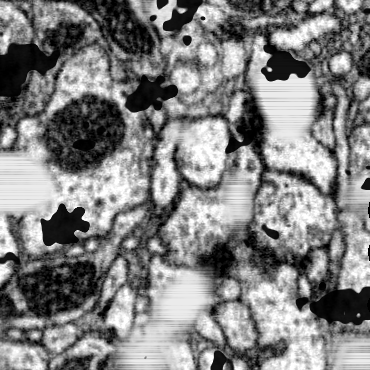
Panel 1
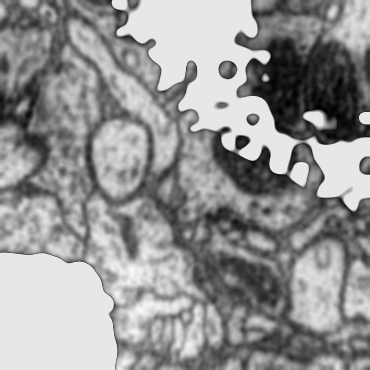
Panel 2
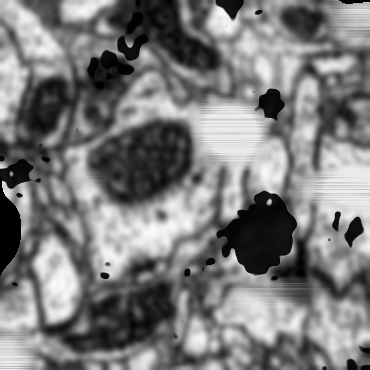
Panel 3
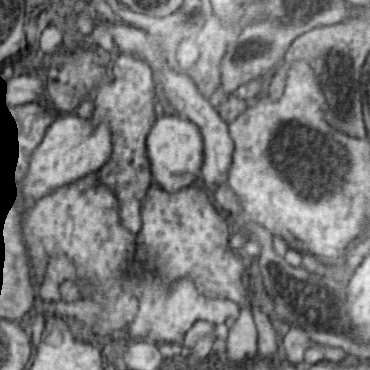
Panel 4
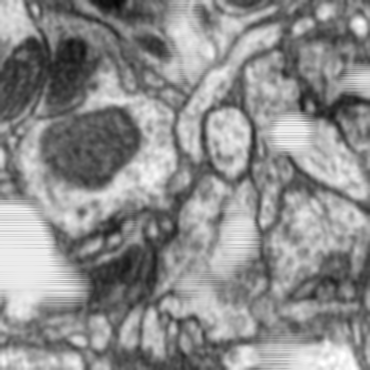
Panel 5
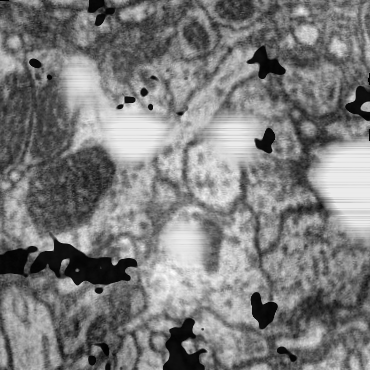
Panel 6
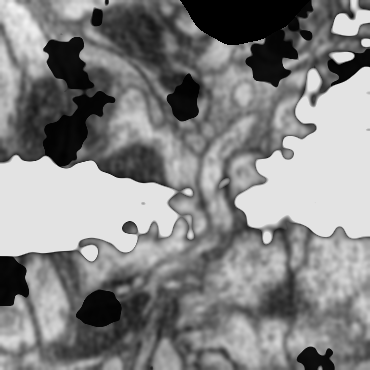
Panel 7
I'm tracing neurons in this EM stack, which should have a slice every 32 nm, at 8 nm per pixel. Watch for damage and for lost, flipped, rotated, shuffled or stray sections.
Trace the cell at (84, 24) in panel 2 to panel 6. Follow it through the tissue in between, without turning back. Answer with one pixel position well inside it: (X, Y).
(199, 113)

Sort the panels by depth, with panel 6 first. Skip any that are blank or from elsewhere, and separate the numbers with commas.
6, 2, 5, 4, 7, 3, 1

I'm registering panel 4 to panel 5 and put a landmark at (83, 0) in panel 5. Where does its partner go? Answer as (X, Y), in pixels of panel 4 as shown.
(330, 10)

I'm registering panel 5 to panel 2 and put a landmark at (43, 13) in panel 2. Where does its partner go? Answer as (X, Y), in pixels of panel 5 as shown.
(310, 25)

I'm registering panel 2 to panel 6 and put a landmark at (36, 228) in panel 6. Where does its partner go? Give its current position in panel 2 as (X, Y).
(291, 196)

